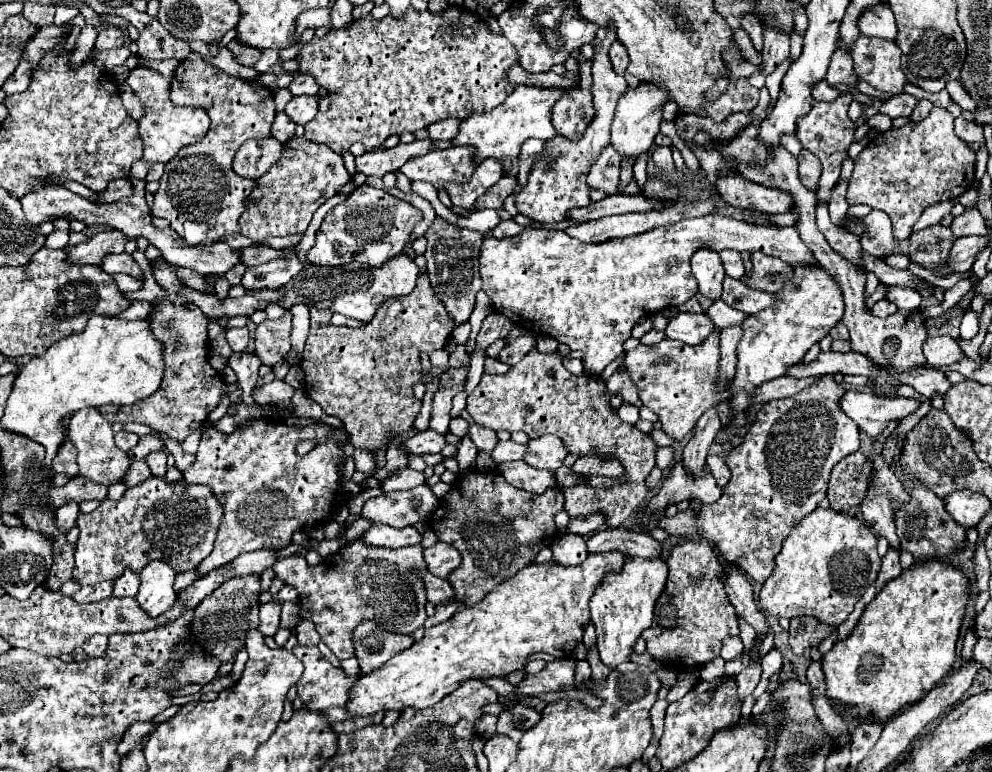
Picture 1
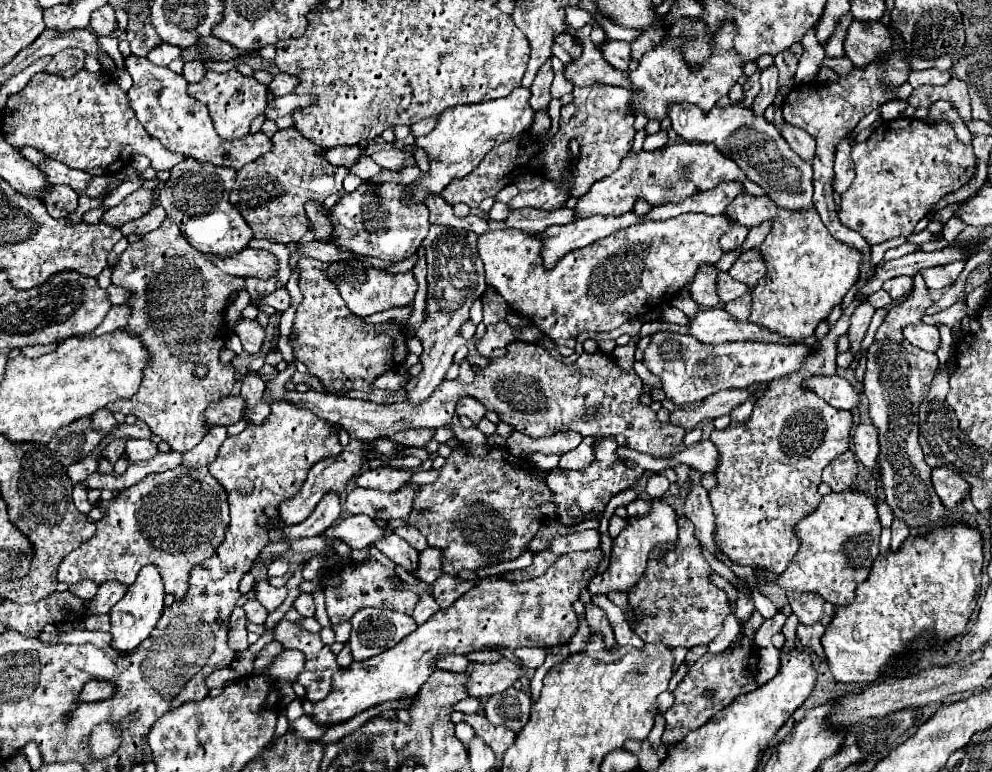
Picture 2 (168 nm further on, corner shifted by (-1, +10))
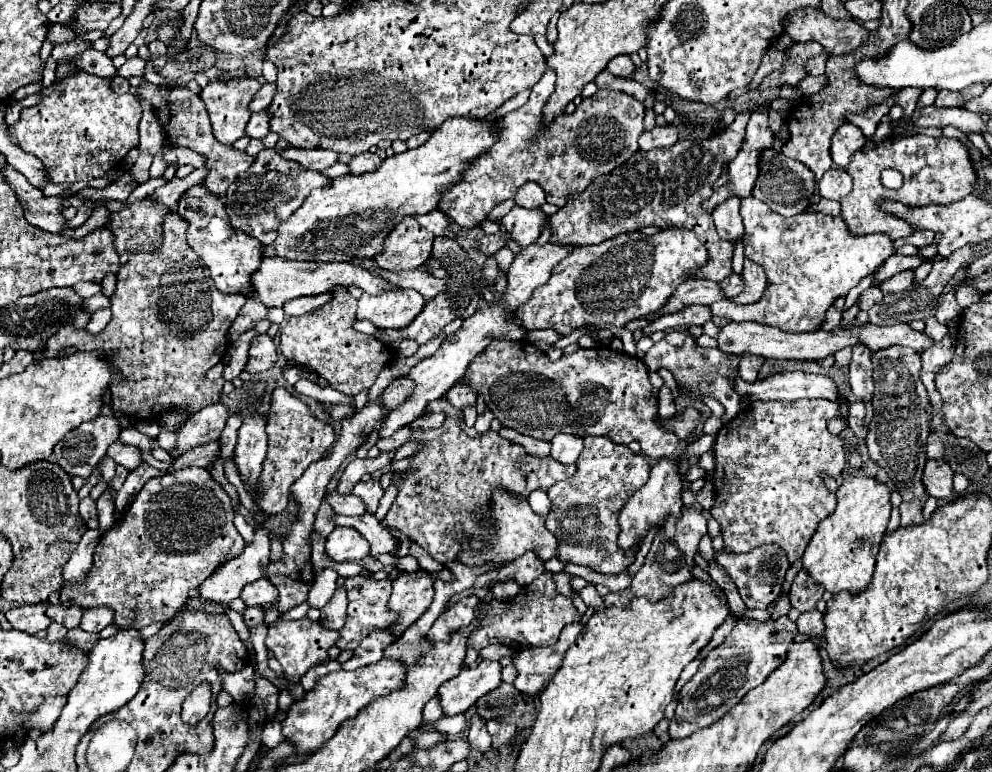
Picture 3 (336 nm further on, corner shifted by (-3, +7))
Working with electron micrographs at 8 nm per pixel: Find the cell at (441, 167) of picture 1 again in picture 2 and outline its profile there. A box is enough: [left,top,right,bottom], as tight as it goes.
[370,148,416,170]

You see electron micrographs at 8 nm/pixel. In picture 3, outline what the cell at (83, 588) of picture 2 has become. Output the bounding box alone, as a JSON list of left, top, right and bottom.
[46,603,84,629]

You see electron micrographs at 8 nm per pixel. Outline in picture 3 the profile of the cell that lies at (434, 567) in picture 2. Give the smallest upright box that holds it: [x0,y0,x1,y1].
[390,569,434,635]

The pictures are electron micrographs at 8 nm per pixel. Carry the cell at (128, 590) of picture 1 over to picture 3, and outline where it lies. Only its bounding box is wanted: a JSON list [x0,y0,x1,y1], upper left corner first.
[80,607,114,633]

